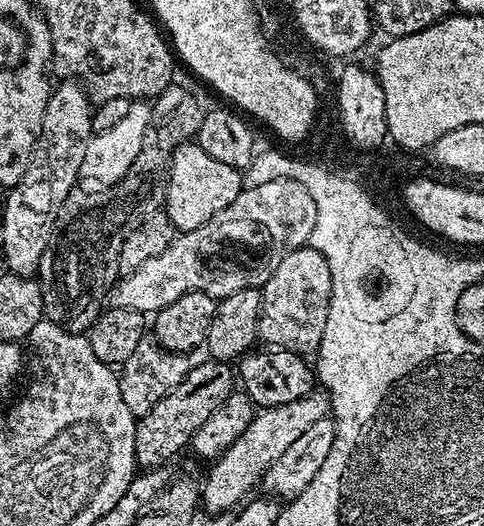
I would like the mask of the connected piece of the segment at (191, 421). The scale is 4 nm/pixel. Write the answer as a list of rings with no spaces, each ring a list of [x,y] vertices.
[[[203,359],[196,361],[192,370],[146,415],[142,415],[136,422],[136,433],[134,434],[134,455],[136,464],[141,470],[158,469],[167,466],[183,449],[187,450],[192,444],[192,437],[226,403],[226,399],[234,392],[234,369],[227,361],[215,359]]]

